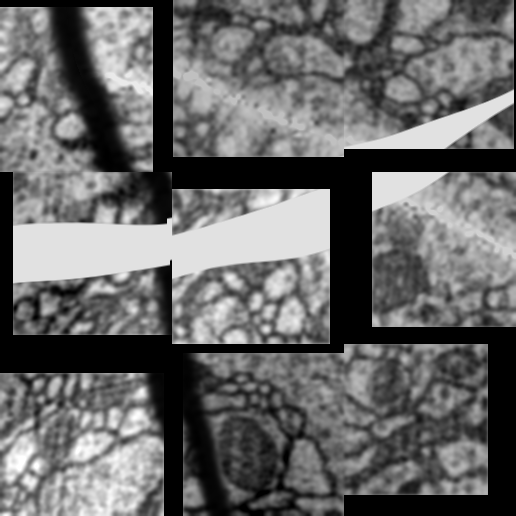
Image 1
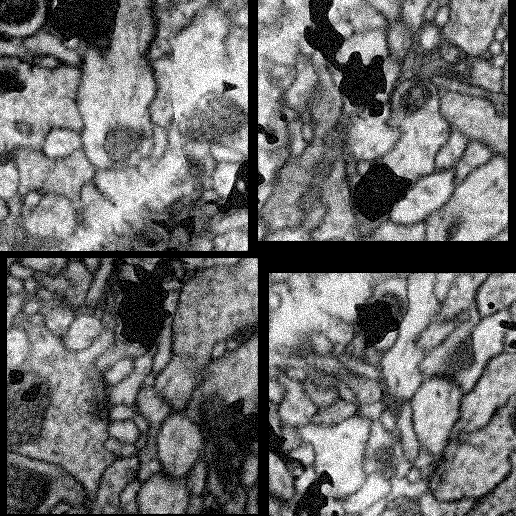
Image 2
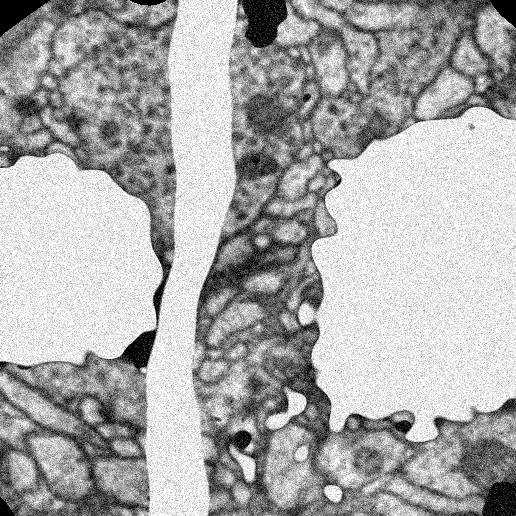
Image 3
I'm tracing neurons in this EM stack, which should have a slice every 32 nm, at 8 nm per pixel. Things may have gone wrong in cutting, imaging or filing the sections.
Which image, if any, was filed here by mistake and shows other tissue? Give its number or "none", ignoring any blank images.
2

